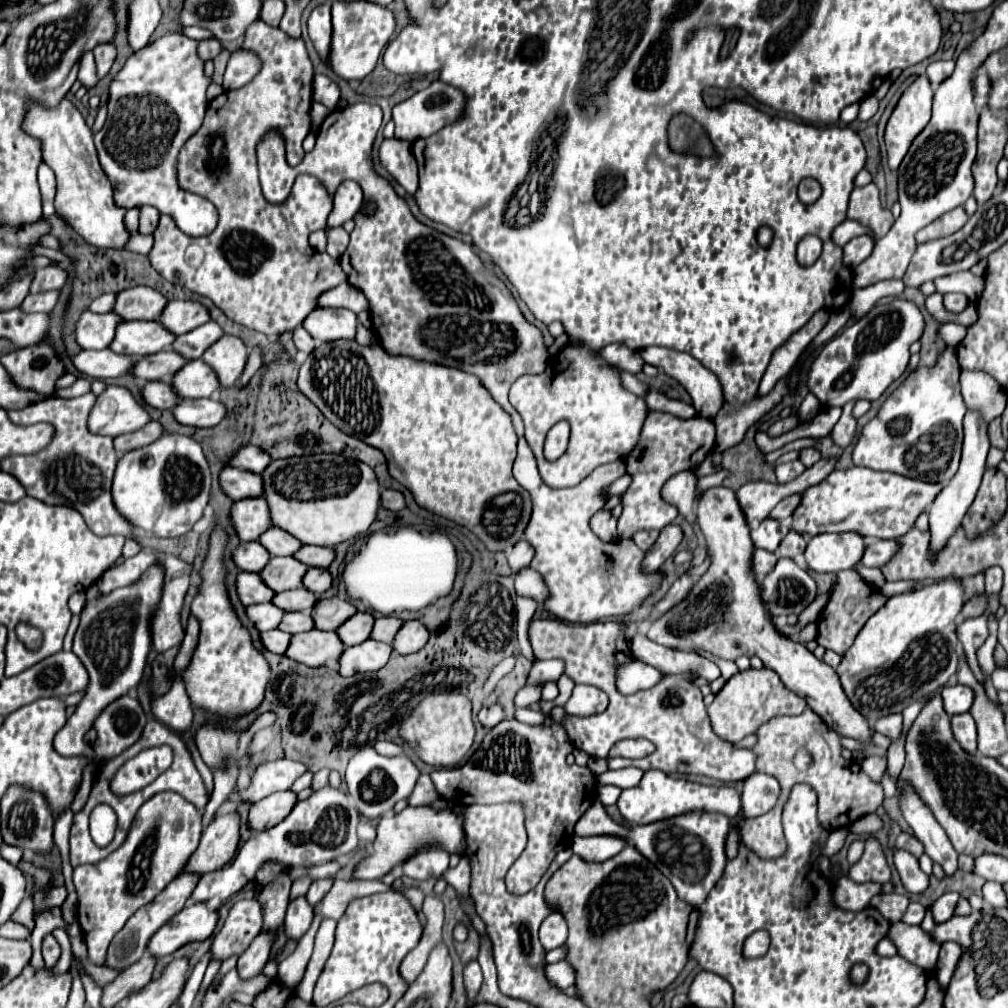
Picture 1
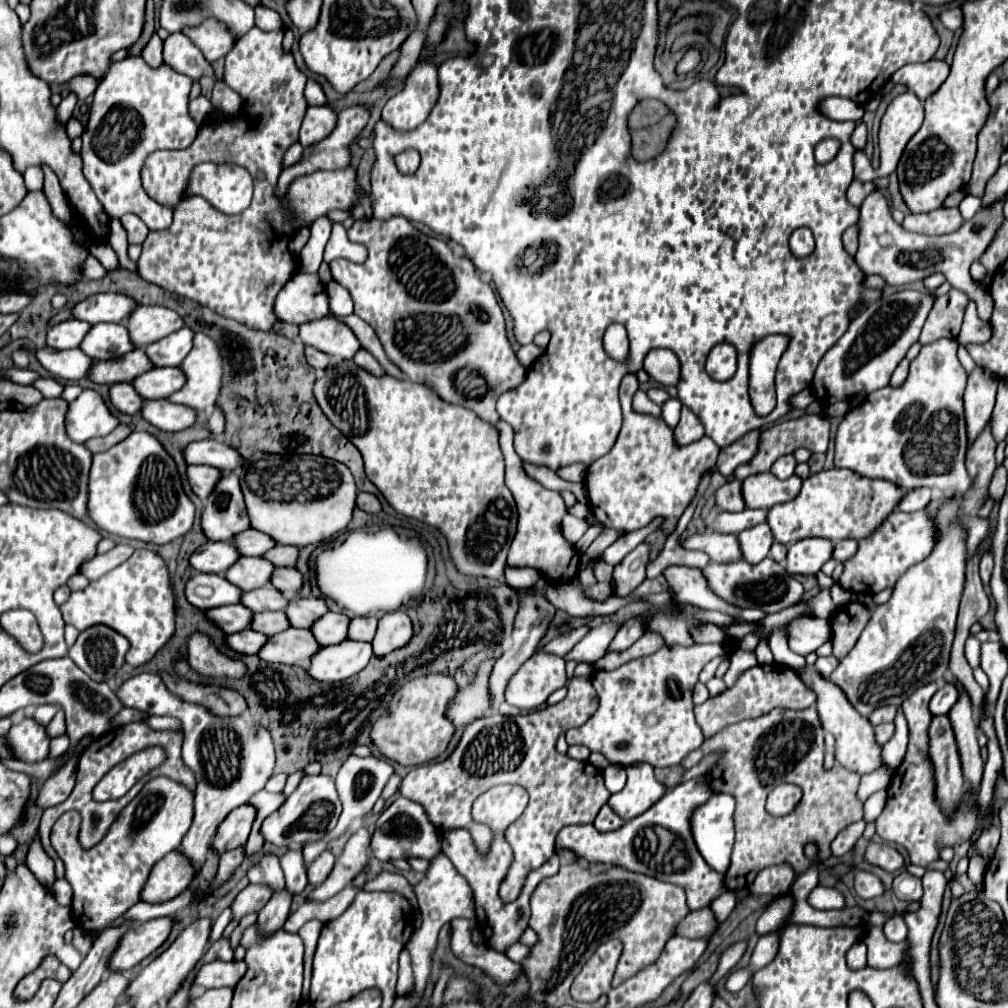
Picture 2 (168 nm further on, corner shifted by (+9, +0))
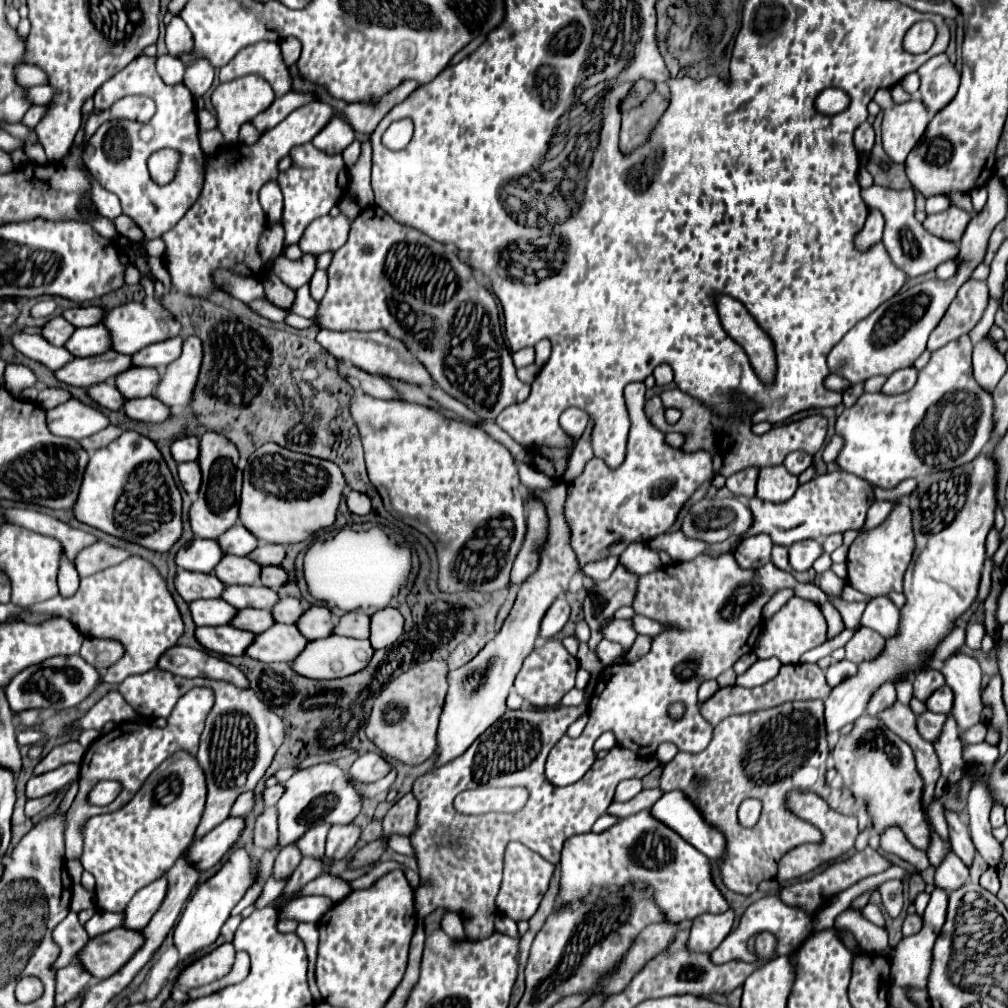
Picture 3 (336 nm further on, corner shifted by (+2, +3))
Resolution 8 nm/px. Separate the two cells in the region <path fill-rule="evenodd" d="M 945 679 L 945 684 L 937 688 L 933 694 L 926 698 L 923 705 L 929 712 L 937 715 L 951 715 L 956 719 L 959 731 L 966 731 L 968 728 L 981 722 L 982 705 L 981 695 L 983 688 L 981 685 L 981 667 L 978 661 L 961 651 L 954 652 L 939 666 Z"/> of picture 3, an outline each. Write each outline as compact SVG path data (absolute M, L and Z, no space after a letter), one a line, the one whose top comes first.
M958 651L948 656L939 668L953 692L951 716L956 719L959 731L966 731L981 722L985 708L981 699L981 667L974 657Z
M946 683L935 690L933 694L923 702L925 709L937 715L951 715L953 708L953 692Z

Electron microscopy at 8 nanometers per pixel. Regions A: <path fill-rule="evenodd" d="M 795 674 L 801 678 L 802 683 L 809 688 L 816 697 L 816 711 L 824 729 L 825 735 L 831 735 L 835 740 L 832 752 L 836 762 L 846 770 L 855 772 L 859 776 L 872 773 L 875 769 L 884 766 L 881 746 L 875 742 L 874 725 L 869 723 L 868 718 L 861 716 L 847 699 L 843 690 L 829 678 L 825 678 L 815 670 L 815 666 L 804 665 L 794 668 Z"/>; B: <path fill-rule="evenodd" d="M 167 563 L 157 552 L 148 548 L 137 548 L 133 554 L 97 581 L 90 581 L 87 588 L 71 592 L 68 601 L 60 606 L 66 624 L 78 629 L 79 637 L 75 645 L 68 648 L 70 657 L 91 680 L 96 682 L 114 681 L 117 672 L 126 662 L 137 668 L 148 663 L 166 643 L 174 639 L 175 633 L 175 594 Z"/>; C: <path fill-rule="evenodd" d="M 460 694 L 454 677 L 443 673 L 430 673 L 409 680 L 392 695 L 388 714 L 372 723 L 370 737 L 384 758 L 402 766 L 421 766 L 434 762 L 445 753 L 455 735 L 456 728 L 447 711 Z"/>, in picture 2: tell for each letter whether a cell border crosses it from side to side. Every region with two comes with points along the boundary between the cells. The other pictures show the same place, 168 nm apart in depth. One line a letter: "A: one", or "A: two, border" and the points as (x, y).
A: one
B: two, border (80, 631), (98, 623), (114, 628), (128, 640), (129, 647), (124, 656), (126, 661)
C: one

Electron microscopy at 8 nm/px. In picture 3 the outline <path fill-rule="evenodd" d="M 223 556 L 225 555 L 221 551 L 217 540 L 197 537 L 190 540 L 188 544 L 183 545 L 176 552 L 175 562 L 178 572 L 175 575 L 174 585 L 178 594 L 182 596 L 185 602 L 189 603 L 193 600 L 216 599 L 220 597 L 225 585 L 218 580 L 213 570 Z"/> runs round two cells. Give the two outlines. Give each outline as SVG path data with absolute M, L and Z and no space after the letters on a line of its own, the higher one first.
M195 537L176 552L175 562L178 569L213 573L223 556L217 540Z
M178 569L174 585L178 594L185 602L200 599L216 599L220 597L225 588L214 573L191 572L191 570Z

